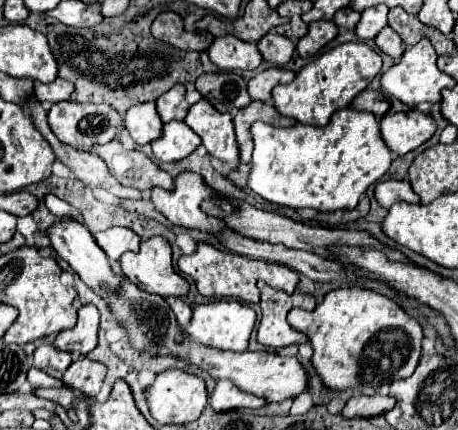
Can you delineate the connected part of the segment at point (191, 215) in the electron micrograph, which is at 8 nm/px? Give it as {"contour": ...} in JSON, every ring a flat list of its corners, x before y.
{"contour":[[181,173,175,179,175,189,151,189,151,199,155,209,163,213,173,225,195,227,201,231,217,233,225,229,221,219,209,217,201,211,201,201,217,197,217,193,205,185,205,181,195,173]]}

